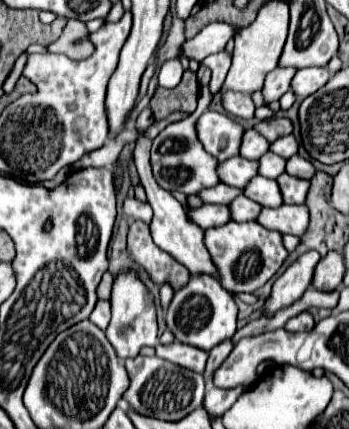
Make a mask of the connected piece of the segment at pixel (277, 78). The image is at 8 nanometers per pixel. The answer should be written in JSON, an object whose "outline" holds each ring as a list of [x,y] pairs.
{"outline":[[[277,67],[277,69],[273,69],[273,71],[265,77],[265,85],[263,85],[263,89],[261,89],[263,101],[265,101],[265,103],[279,101],[281,95],[283,95],[285,91],[289,91],[289,83],[291,83],[293,75],[295,75],[293,67]]]}

